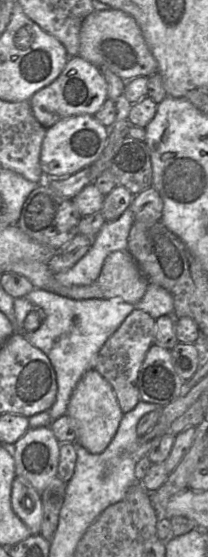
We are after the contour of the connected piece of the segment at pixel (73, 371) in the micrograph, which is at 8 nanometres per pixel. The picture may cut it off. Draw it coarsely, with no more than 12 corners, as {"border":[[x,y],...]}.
{"border":[[39,288],[22,298],[46,313],[27,340],[49,358],[67,414],[79,380],[132,311],[173,315],[164,288],[143,298],[74,300]]}

